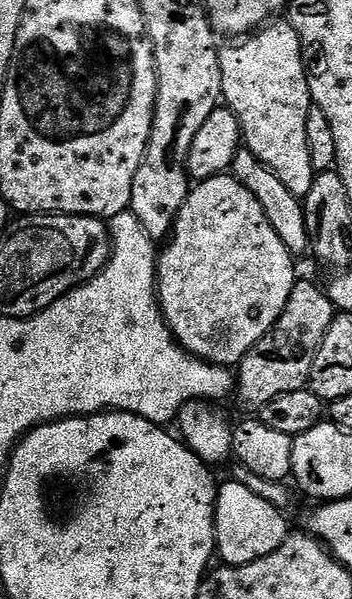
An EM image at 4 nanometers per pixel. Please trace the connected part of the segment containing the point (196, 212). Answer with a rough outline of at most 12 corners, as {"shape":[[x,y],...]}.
{"shape":[[200,180],[160,248],[185,350],[240,364],[299,272],[255,193]]}

